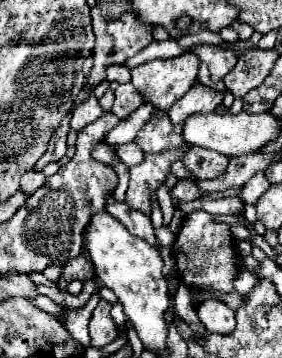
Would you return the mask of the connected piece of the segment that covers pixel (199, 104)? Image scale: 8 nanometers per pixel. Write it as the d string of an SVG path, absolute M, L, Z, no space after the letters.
M195 84L187 94L183 94L183 98L179 98L179 102L175 102L175 106L171 106L169 118L173 124L183 124L183 120L191 114L213 112L217 106L221 106L223 96L225 96L223 90L213 90Z

